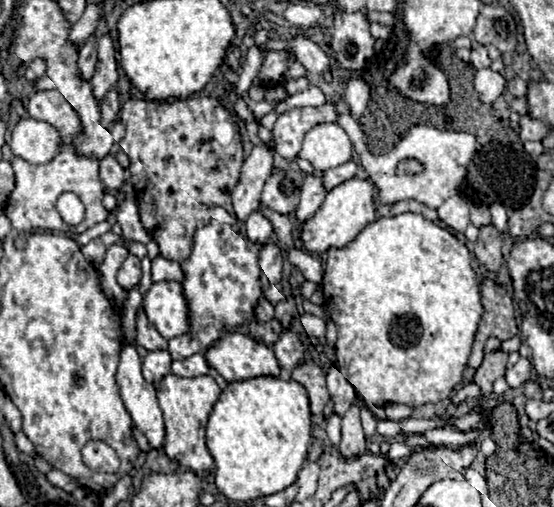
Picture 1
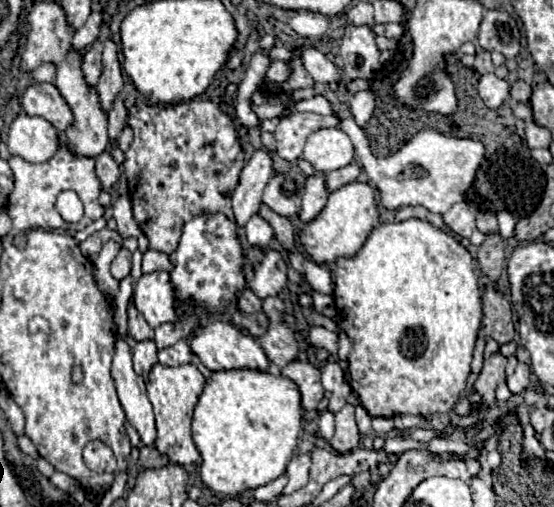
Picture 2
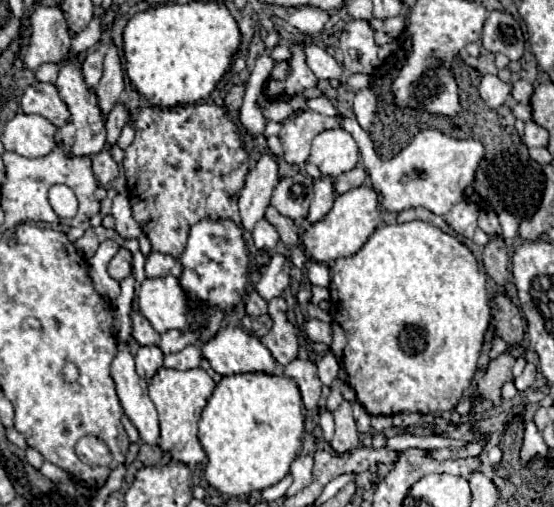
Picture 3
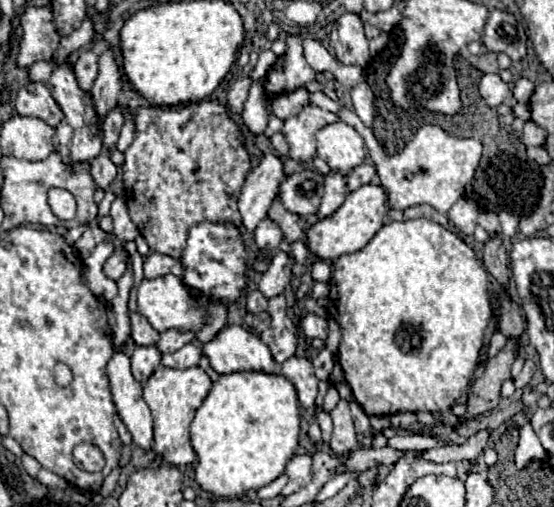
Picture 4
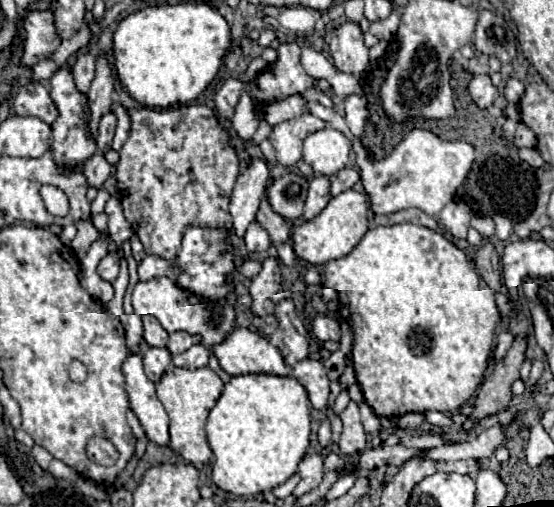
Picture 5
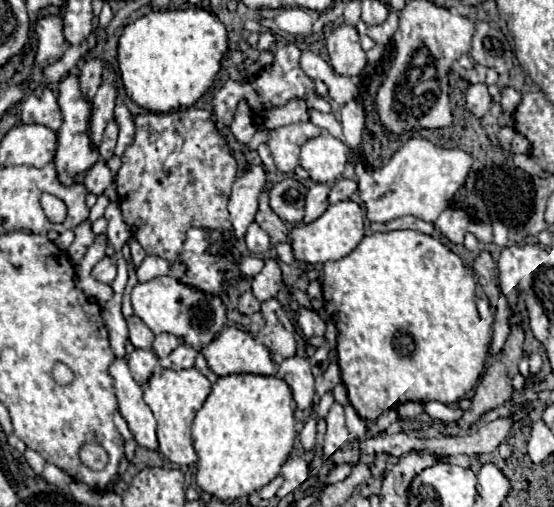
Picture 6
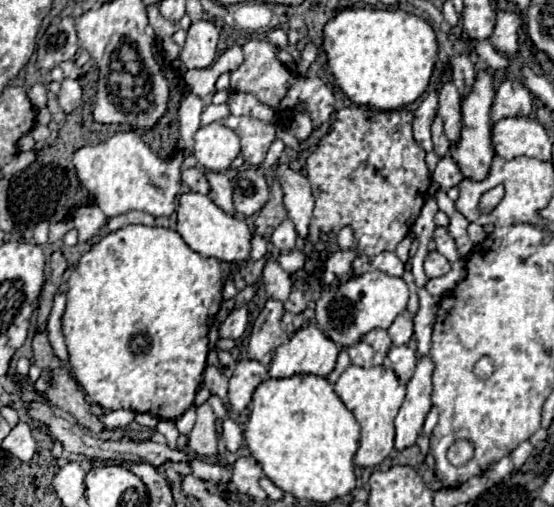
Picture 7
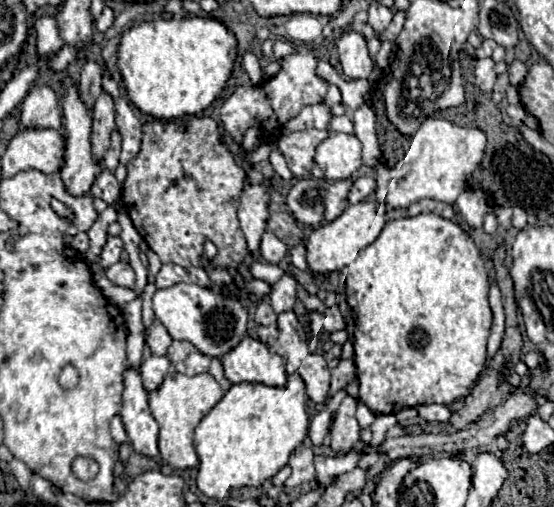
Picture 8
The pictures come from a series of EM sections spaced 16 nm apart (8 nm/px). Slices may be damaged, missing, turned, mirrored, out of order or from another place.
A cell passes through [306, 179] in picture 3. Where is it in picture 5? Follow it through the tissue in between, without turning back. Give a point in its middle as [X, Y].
[287, 197]

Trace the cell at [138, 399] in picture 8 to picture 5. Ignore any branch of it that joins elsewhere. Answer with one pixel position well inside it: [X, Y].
[143, 400]

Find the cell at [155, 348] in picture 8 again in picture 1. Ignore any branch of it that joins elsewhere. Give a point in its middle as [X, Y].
[146, 336]

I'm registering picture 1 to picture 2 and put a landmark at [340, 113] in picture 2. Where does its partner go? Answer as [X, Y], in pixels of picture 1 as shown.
[336, 105]

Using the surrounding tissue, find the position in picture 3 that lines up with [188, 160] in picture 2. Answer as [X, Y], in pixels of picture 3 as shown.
[192, 161]

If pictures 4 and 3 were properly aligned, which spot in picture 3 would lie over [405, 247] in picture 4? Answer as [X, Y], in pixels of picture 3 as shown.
[401, 251]

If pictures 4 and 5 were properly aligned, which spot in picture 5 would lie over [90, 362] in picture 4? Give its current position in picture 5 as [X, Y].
[105, 360]

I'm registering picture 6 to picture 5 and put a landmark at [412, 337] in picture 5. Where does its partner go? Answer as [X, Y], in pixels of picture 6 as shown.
[395, 337]

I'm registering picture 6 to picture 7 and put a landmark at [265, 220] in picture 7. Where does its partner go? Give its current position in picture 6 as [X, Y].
[274, 225]

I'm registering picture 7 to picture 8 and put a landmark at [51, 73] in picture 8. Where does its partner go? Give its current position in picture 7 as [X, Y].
[502, 69]

